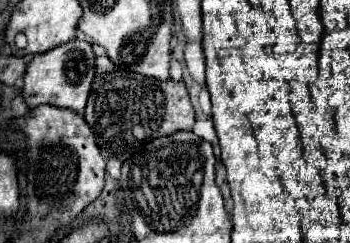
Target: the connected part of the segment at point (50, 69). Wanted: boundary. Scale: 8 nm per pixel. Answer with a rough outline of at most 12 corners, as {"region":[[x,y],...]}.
{"region":[[88,41],[28,61],[22,99],[84,111],[94,79]]}

